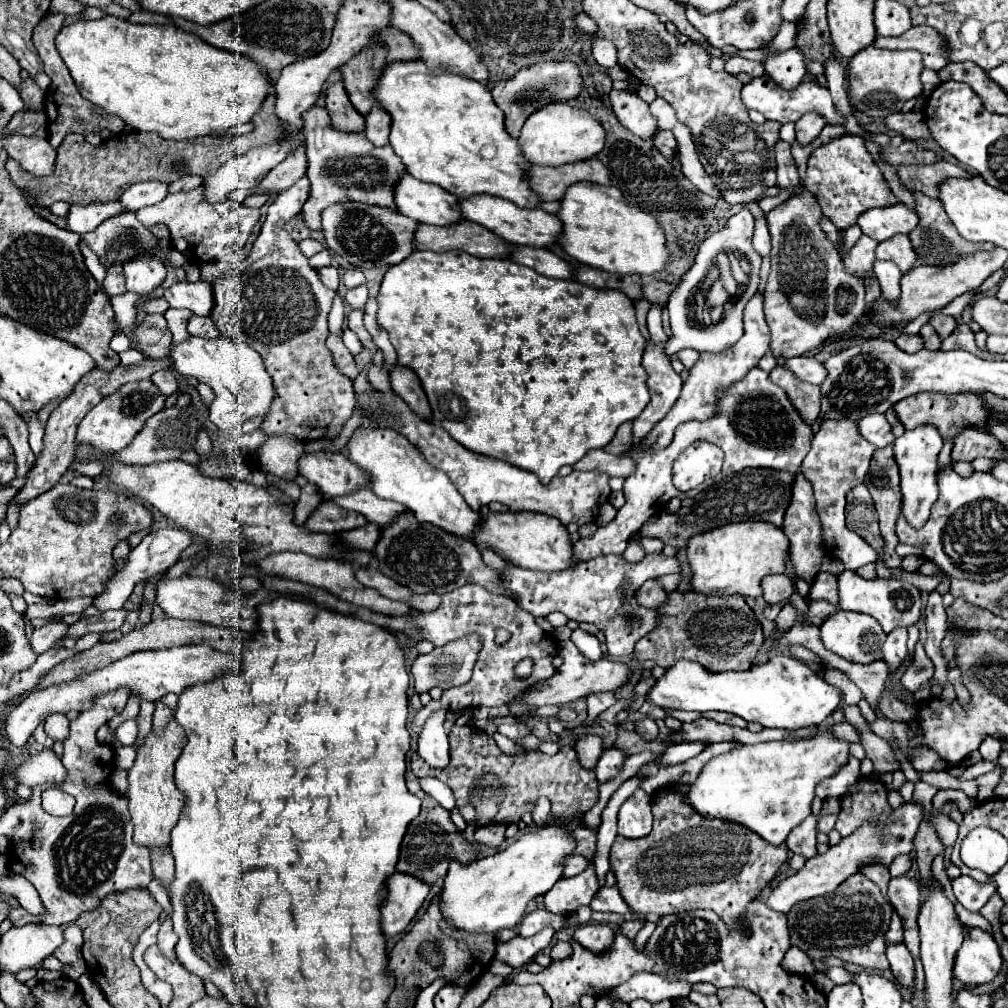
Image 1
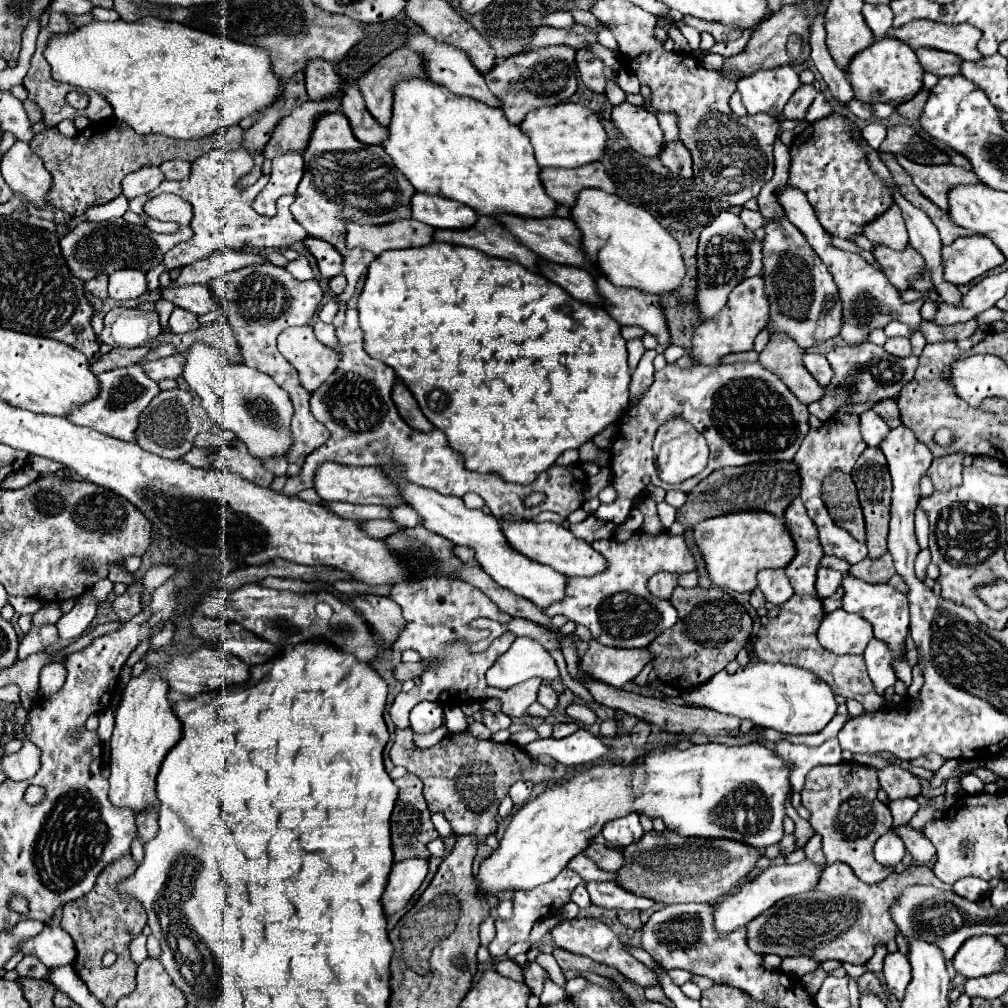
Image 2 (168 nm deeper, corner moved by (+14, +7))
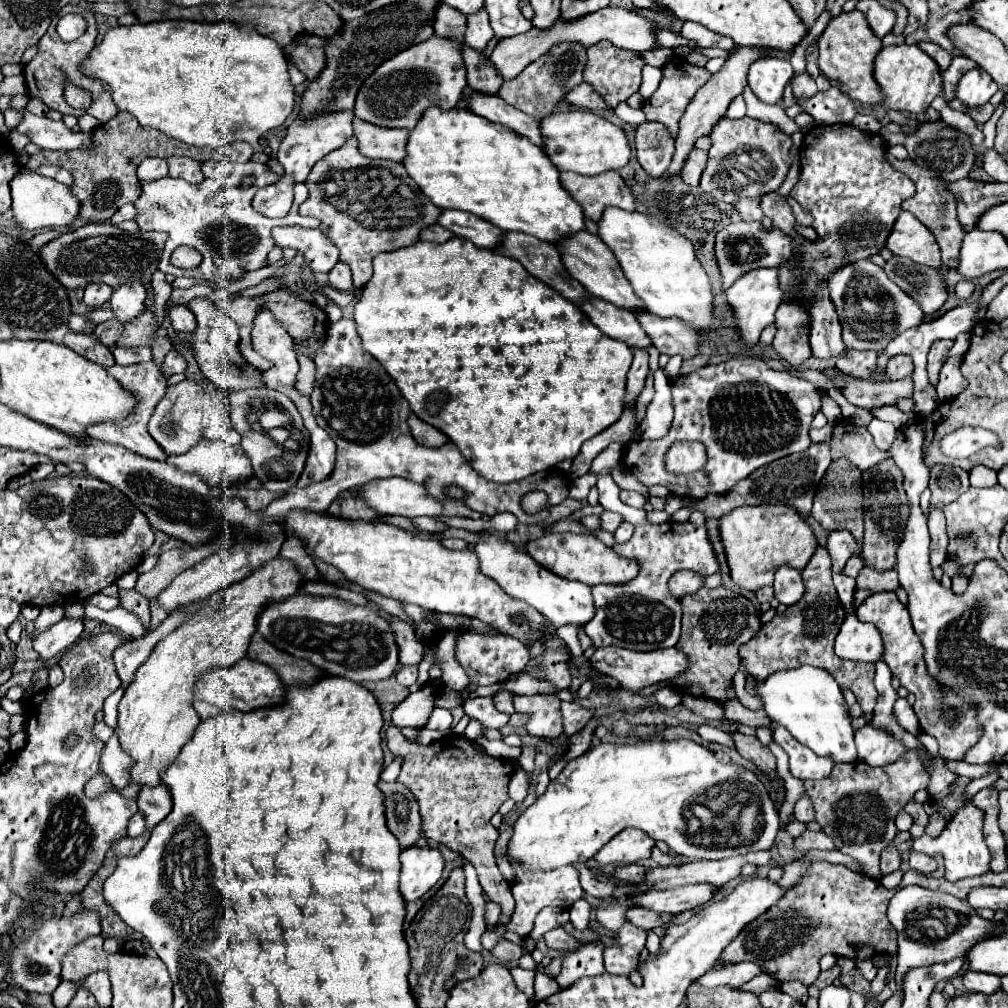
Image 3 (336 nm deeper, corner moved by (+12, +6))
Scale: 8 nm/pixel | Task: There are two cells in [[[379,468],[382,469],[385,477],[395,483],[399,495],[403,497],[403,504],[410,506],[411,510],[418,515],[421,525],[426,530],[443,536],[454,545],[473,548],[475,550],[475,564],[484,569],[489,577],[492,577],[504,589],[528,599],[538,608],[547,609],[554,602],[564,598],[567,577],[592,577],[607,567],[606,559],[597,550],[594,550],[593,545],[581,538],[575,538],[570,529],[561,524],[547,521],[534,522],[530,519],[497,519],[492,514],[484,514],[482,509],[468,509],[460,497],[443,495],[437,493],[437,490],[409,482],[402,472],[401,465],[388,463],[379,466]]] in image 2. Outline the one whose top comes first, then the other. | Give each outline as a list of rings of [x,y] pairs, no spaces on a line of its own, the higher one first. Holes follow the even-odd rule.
[[[388,463],[379,468],[382,469],[385,477],[395,483],[399,495],[403,497],[403,504],[410,506],[411,510],[418,515],[421,525],[426,530],[443,536],[454,545],[473,548],[475,564],[484,569],[485,573],[488,573],[489,577],[492,577],[504,589],[528,599],[541,609],[547,609],[554,602],[564,598],[567,577],[551,567],[530,560],[524,554],[520,554],[520,551],[514,550],[504,537],[499,519],[492,514],[484,514],[482,509],[468,509],[460,497],[443,495],[437,493],[437,490],[409,482],[402,472],[401,465]]]
[[[499,519],[500,528],[510,546],[536,563],[544,564],[556,570],[564,577],[592,577],[607,567],[606,559],[594,550],[593,545],[575,538],[569,528],[554,522],[534,522],[530,519]]]

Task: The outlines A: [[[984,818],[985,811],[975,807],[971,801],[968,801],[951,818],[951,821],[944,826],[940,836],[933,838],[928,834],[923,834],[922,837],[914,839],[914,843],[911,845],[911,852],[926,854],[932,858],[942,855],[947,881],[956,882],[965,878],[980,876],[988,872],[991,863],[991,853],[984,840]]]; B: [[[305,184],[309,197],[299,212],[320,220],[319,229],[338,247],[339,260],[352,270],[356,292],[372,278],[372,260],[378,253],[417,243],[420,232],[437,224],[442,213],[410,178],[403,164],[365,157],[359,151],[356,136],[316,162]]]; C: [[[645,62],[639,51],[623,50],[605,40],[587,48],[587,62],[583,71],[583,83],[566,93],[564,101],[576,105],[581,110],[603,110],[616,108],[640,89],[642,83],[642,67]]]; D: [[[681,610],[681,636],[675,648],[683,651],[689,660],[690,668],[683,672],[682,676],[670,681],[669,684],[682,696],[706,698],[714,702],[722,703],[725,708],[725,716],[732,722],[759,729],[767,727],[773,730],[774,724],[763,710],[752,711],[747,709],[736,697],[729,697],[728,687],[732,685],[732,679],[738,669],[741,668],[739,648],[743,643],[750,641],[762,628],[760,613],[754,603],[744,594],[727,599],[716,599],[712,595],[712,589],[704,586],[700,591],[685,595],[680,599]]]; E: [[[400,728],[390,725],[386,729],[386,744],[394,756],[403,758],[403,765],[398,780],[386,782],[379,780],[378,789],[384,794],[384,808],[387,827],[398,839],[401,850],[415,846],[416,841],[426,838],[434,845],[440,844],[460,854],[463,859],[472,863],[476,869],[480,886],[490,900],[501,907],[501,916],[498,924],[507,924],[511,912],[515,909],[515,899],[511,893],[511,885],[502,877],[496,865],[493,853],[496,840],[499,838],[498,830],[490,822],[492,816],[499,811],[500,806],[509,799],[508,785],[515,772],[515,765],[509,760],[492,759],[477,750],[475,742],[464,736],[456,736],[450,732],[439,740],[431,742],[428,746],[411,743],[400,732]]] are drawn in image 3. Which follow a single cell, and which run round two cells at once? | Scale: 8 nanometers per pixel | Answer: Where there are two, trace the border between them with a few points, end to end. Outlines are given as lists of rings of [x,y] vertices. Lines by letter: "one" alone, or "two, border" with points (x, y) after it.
A: one
B: one
C: two, border (583, 81), (585, 80), (597, 90), (609, 107)
D: one
E: two, border (396, 782), (403, 784), (417, 802), (423, 837)

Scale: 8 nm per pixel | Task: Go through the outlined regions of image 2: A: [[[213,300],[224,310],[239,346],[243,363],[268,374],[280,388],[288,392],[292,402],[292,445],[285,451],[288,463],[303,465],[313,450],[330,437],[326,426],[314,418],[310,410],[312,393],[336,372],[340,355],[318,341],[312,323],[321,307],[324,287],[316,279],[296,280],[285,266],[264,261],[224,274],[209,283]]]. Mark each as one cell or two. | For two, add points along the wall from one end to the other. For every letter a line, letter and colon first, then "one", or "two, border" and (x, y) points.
A: two, border (311, 324), (287, 327), (276, 338), (278, 351), (296, 370), (301, 385), (311, 393)

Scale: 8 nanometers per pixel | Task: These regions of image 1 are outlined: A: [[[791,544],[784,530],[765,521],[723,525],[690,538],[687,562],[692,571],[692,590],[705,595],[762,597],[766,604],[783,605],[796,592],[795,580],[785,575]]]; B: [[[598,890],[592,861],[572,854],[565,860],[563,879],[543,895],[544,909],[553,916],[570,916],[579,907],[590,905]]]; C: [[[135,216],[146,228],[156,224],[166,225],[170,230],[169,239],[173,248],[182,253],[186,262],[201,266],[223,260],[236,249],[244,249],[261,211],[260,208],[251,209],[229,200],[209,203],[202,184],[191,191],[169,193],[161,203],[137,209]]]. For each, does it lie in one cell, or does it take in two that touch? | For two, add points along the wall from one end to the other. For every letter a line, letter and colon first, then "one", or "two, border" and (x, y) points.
A: two, border (784, 574), (768, 574), (760, 582), (762, 594)
B: two, border (591, 862), (582, 872), (563, 878)
C: one

